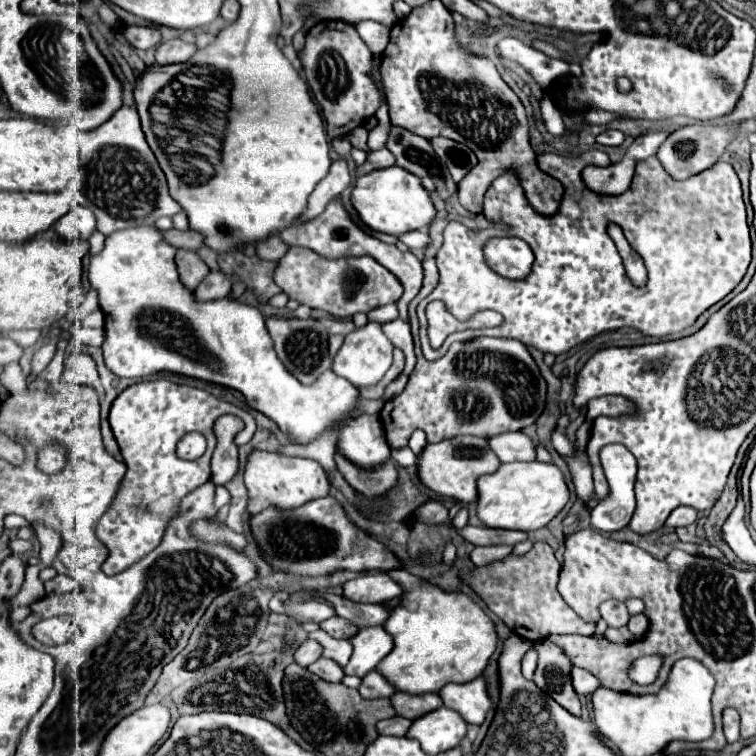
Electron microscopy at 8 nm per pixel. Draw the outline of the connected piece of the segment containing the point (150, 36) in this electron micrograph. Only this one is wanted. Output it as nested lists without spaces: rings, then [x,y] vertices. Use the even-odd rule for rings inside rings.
[[[129,26],[123,30],[123,36],[135,46],[135,48],[153,48],[161,42],[161,34],[157,28],[151,26]]]

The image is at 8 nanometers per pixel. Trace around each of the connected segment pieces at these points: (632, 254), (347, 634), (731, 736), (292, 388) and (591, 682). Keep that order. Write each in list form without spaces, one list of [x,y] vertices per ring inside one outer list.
[[[609,224],[607,232],[609,232],[609,236],[613,238],[613,242],[615,246],[617,246],[621,258],[623,258],[623,266],[625,266],[625,270],[627,270],[627,276],[629,276],[631,284],[637,286],[637,288],[645,286],[645,284],[647,284],[647,270],[645,270],[645,266],[643,266],[643,260],[641,260],[641,256],[629,246],[629,242],[625,238],[621,226]]]
[[[333,616],[333,618],[327,618],[323,620],[321,624],[321,630],[325,630],[329,636],[333,638],[351,638],[353,634],[357,634],[357,626],[353,626],[349,620],[345,618],[339,618],[339,616]]]
[[[733,708],[723,710],[723,730],[727,736],[727,742],[739,740],[739,712]]]
[[[139,226],[139,228],[131,228],[131,230],[119,230],[111,236],[107,236],[105,240],[105,248],[101,254],[97,256],[91,256],[91,264],[89,264],[89,282],[91,286],[99,292],[99,306],[105,314],[105,334],[107,334],[107,340],[103,344],[103,356],[105,356],[105,364],[111,372],[115,372],[117,376],[125,376],[125,378],[143,378],[143,376],[149,376],[149,374],[155,374],[155,372],[175,372],[175,374],[183,374],[183,376],[191,376],[191,378],[199,378],[199,380],[207,380],[207,382],[213,382],[213,384],[221,384],[221,386],[227,386],[227,388],[233,388],[233,390],[239,390],[245,400],[247,400],[247,406],[265,414],[267,418],[271,418],[279,430],[283,434],[287,434],[295,444],[309,444],[313,440],[317,440],[323,432],[327,430],[337,430],[337,452],[343,454],[349,462],[355,462],[355,466],[361,466],[361,470],[371,470],[371,466],[377,466],[379,462],[387,462],[387,458],[391,458],[389,454],[389,446],[387,446],[387,440],[385,440],[385,434],[383,434],[383,424],[379,422],[379,416],[371,416],[371,414],[351,414],[357,410],[359,406],[359,390],[347,382],[345,378],[341,376],[335,376],[331,370],[325,370],[311,386],[307,384],[301,384],[291,372],[287,372],[287,368],[281,364],[281,360],[277,358],[275,350],[273,350],[273,340],[265,328],[265,318],[261,316],[261,312],[255,308],[255,306],[249,306],[249,304],[239,304],[235,300],[227,300],[227,298],[221,298],[221,300],[215,300],[215,302],[195,302],[195,296],[181,284],[179,280],[179,274],[177,274],[177,268],[175,268],[175,248],[169,246],[159,230],[155,226]]]
[[[571,668],[571,680],[573,680],[573,688],[577,694],[591,694],[595,692],[595,688],[599,688],[599,680],[593,678],[587,670],[581,668]]]

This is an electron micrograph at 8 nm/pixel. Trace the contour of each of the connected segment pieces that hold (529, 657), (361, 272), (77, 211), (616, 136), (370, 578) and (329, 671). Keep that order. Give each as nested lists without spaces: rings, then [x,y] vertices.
[[[529,650],[523,658],[523,676],[527,680],[533,678],[533,672],[535,672],[535,666],[537,666],[537,652],[535,650]]]
[[[291,246],[289,252],[279,260],[275,282],[289,298],[297,300],[299,304],[329,312],[337,318],[349,318],[357,312],[369,312],[377,306],[397,302],[397,298],[403,294],[403,288],[387,268],[383,268],[371,256],[361,256],[359,266],[361,268],[355,268],[347,258],[325,260],[309,248]]]
[[[75,206],[53,224],[53,230],[65,240],[89,240],[95,230],[93,212],[83,206]]]
[[[607,130],[597,136],[597,144],[603,144],[603,146],[621,146],[623,140],[625,140],[625,136],[619,130]]]
[[[385,572],[379,574],[363,574],[355,580],[349,580],[343,584],[343,596],[353,602],[389,602],[393,598],[399,598],[403,594],[403,588],[393,582]]]
[[[319,658],[319,660],[315,660],[315,662],[309,666],[309,670],[311,670],[313,674],[317,674],[319,678],[327,680],[327,682],[341,682],[341,678],[343,678],[343,670],[341,670],[341,666],[339,666],[337,662],[327,660],[327,658]]]

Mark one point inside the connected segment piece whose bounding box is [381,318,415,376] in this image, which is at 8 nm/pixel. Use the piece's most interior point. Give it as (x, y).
(398, 331)

